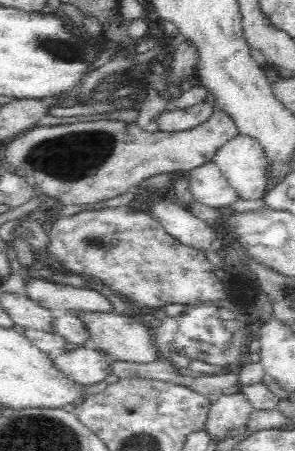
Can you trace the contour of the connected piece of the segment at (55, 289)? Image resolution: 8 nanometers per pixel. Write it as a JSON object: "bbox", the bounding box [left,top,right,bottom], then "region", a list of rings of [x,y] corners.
{"bbox":[25,278,115,319],"region":[[[32,278],[25,289],[27,296],[50,310],[54,319],[68,312],[115,312],[112,302],[92,288],[78,288],[45,278]]]}

